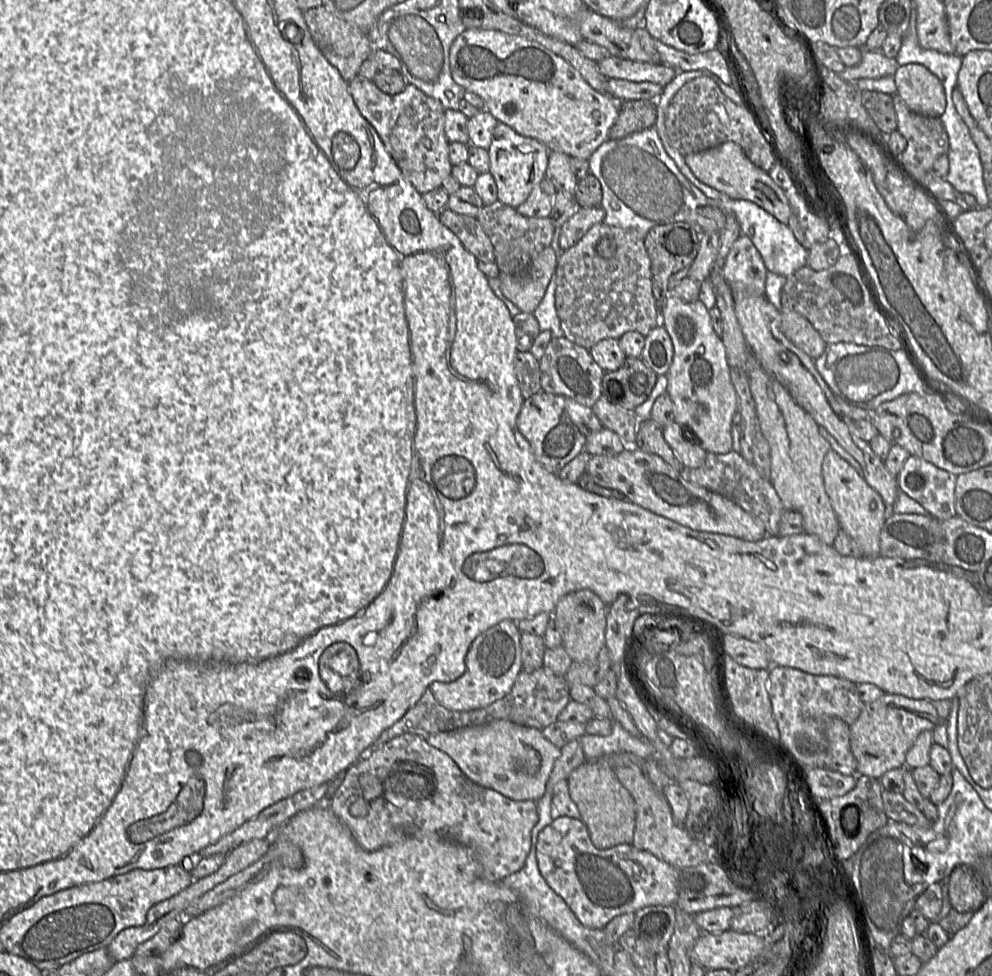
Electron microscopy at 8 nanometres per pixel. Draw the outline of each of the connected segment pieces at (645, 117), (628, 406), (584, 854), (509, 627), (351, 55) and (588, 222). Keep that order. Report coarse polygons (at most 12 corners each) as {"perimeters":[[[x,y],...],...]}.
{"perimeters":[[[657,100],[619,103],[609,139],[655,126]],[[640,358],[602,378],[602,395],[634,413],[658,375]],[[581,819],[537,837],[547,884],[588,928],[675,905],[677,868],[597,848]],[[504,620],[476,637],[463,675],[430,684],[447,709],[507,695],[522,671],[521,633]],[[322,5],[303,11],[313,41],[346,82],[372,53],[368,35]],[[599,207],[578,208],[561,226],[565,251],[605,219]]]}

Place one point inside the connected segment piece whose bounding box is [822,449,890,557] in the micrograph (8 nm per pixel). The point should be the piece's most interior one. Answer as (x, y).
(860, 510)

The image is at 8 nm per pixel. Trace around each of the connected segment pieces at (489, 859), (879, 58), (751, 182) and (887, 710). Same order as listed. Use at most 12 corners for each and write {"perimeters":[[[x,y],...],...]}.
{"perimeters":[[[416,734],[326,802],[367,851],[437,834],[501,882],[537,803],[478,785]],[[861,49],[856,66],[839,74],[845,81],[878,79],[894,75],[900,67],[896,58],[881,50]],[[735,142],[688,154],[704,184],[751,201],[788,225],[791,209],[768,172]],[[883,693],[849,725],[857,774],[879,780],[941,722],[933,703]]]}

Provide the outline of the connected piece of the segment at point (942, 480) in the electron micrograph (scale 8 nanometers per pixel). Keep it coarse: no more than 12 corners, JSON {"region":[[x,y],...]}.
{"region":[[909,455],[899,490],[938,520],[956,515],[955,474]]}

